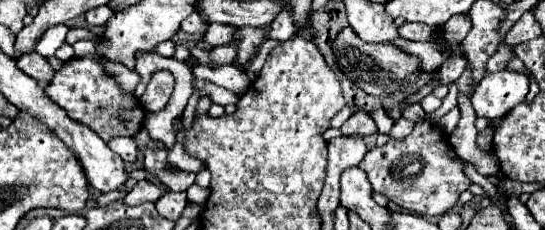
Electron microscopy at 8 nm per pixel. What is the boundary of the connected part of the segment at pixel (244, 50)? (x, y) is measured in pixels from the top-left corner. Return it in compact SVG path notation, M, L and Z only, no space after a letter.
M245 26L245 28L239 28L235 40L239 40L239 54L235 58L235 66L243 68L243 64L251 58L253 50L257 48L257 44L263 40L265 32L261 28L251 28L251 26Z

